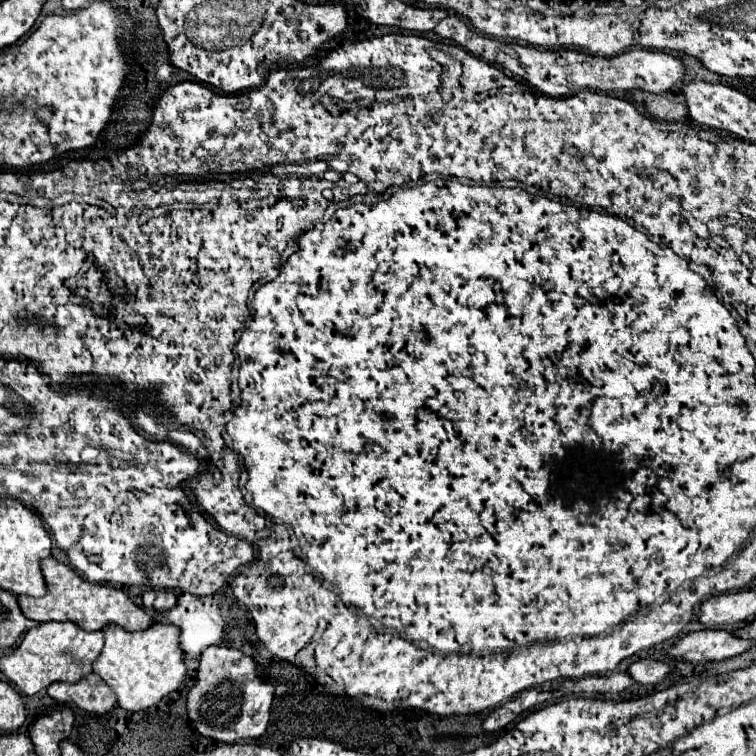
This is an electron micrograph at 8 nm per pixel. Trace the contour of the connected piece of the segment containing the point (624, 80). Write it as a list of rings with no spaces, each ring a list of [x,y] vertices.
[[[446,16],[436,24],[436,34],[444,36],[448,40],[454,40],[458,46],[468,50],[474,56],[480,56],[482,60],[496,64],[514,76],[520,76],[528,80],[532,86],[536,86],[542,94],[546,96],[572,96],[576,90],[592,88],[592,90],[632,90],[636,88],[638,80],[638,90],[654,92],[654,94],[664,94],[672,88],[676,88],[680,82],[686,80],[684,74],[684,64],[666,54],[666,52],[652,52],[652,50],[626,50],[622,54],[616,54],[612,58],[604,56],[594,56],[578,50],[540,50],[532,46],[522,46],[522,44],[504,44],[494,38],[482,36],[474,30],[470,30],[464,22],[460,22],[456,16]]]

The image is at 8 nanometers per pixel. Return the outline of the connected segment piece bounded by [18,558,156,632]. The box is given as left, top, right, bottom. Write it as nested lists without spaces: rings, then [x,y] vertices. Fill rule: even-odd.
[[[54,558],[42,560],[42,572],[48,584],[48,594],[44,598],[18,596],[24,616],[36,622],[74,622],[82,626],[86,632],[102,630],[104,626],[110,626],[110,624],[120,626],[128,632],[134,632],[134,630],[146,630],[156,622],[154,616],[150,616],[146,610],[136,606],[122,590],[102,586],[102,584],[92,584],[86,578],[82,578],[78,572],[74,572],[70,566]]]

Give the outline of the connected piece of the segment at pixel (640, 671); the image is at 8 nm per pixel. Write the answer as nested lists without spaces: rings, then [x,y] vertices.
[[[638,660],[628,668],[628,676],[640,684],[662,682],[670,674],[670,666],[656,660]]]

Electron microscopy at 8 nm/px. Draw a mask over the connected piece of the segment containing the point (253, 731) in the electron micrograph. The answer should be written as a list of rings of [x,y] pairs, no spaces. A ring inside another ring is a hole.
[[[210,646],[202,652],[196,684],[188,692],[188,716],[202,736],[234,744],[242,738],[258,738],[266,732],[274,686],[256,674],[252,656],[228,646]]]

